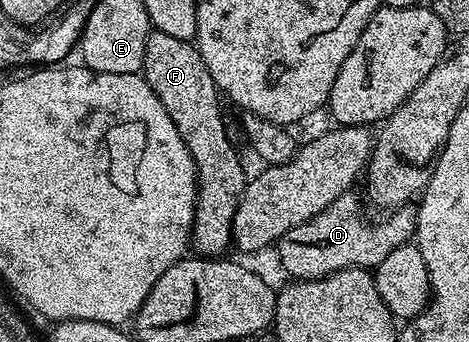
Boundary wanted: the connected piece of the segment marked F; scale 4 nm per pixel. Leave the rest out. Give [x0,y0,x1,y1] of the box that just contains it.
[141,30,248,256]

